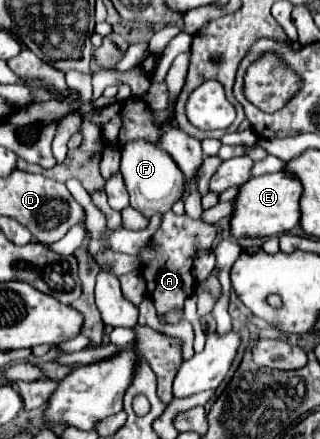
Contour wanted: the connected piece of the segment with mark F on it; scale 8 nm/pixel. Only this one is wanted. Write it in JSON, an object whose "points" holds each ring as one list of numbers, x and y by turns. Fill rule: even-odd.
{"points":[[140,139,140,141,132,141,126,147,122,147,120,153,122,153,120,173,130,193,130,207,134,207,136,211,140,211,142,215,150,219,154,213,170,211,172,205,178,199,182,199,184,175,164,149]]}

